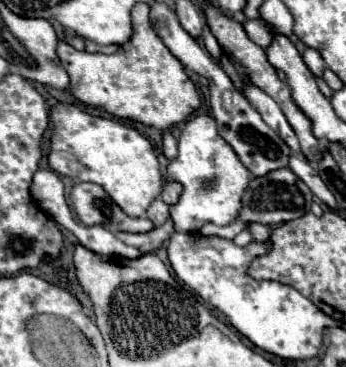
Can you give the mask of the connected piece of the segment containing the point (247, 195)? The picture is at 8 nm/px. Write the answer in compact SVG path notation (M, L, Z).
M277 169L267 173L265 177L253 177L241 197L241 211L237 215L235 221L231 221L229 225L213 225L207 223L203 225L203 229L199 231L201 235L217 235L217 237L225 237L225 239L233 239L239 231L243 231L245 227L253 225L253 223L261 223L261 225L279 225L279 223L287 223L293 219L303 217L305 213L311 211L311 203L313 203L313 193L309 191L309 187L299 181L299 177L295 177L295 173L291 173L291 169Z

